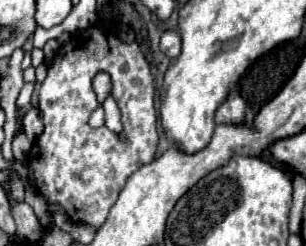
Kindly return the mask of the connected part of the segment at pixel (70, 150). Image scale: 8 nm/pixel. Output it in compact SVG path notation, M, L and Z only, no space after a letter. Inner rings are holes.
M92 25L76 33L62 45L48 67L38 109L44 131L28 153L28 169L36 189L48 203L48 213L52 213L54 205L60 205L74 221L96 229L102 227L126 179L150 163L158 149L154 81L140 45L136 41L122 41L116 29L104 25ZM98 71L106 71L112 77L114 99L124 123L124 139L108 131L108 127L94 129L88 125L92 111L100 105L92 91L92 77Z

